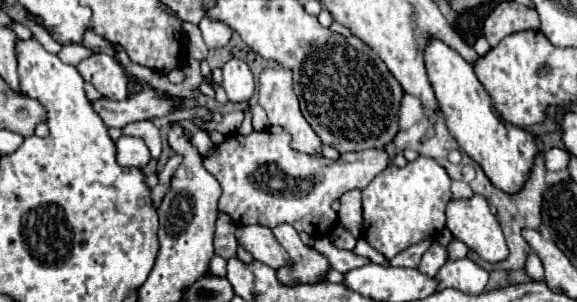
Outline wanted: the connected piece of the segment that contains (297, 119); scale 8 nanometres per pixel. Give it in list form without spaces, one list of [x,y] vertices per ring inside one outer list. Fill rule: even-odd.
[[[276,66],[276,68],[266,68],[260,74],[258,80],[258,104],[266,110],[270,124],[280,126],[284,132],[290,134],[290,144],[298,152],[304,152],[308,156],[322,156],[322,140],[316,136],[316,132],[310,128],[310,124],[304,120],[300,108],[298,108],[298,98],[292,90],[292,72],[288,68]]]

